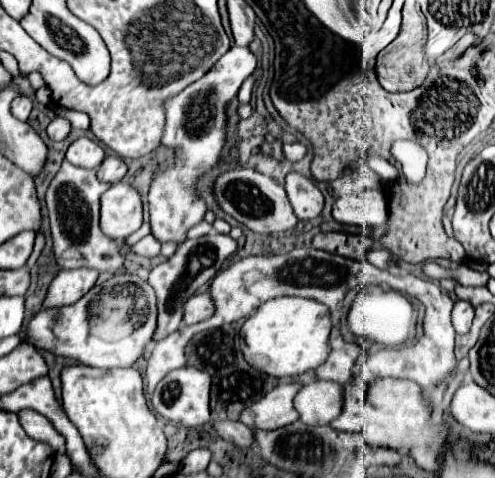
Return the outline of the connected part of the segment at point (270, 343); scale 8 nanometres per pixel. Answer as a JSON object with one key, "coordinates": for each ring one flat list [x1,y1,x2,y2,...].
{"coordinates":[[277,297,263,303,243,323,243,355,253,369,259,369,267,375,295,377,309,369,317,369,329,357,331,331,333,321,327,305,303,297]]}

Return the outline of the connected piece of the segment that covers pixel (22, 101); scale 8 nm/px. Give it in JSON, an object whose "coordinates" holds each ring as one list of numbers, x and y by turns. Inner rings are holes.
{"coordinates":[[27,95,15,97,15,101,13,101,13,105,11,105,11,113,13,113,13,117,17,117,19,121,27,121,31,109,33,109,33,101,31,101,31,97,27,97]]}

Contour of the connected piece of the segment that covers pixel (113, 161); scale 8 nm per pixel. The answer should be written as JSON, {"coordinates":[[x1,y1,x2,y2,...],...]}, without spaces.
{"coordinates":[[105,157,99,171,97,171,97,177,99,181,107,181,107,183,119,183,127,173,127,165,121,157]]}

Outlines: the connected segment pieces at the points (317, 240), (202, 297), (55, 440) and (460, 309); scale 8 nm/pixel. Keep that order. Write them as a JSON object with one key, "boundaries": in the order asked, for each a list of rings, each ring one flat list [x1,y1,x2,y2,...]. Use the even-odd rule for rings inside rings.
{"boundaries":[[[319,233,313,237,313,247,315,249,325,249,331,253,341,253,339,247,349,249,349,237,339,235,339,233]],[[199,293,199,295,193,295,185,303,183,323,185,325,195,325,199,321,205,321,213,313,215,313,215,301,211,301,211,295,209,293]],[[21,409,19,423,27,431,27,435,33,437,35,441,43,441,43,443,51,445,55,453,65,453,65,439,53,429,53,425,47,417,43,417,31,409,27,409,27,411]],[[457,299,455,307,453,307,453,327,457,333,467,333,473,325,473,317,475,317,475,307,469,301]]]}

